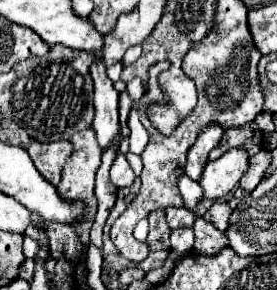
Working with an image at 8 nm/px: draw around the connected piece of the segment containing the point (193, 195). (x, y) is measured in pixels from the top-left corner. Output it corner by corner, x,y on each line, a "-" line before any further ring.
180,174
178,178
178,188
180,188
180,194
184,198
184,206
186,208
194,208
202,196
202,188
198,186
198,182
190,180
186,174

